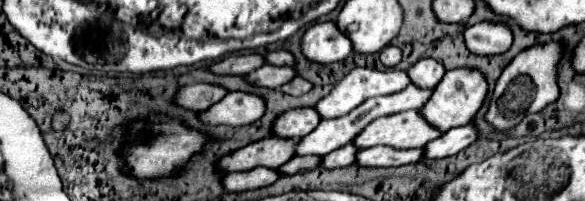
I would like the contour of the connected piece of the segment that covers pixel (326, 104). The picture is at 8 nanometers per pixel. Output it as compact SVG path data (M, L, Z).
M356 67L334 87L330 95L316 103L316 111L320 111L322 119L336 119L348 115L352 109L356 109L370 97L398 93L410 83L412 81L406 71L378 71L368 67Z

